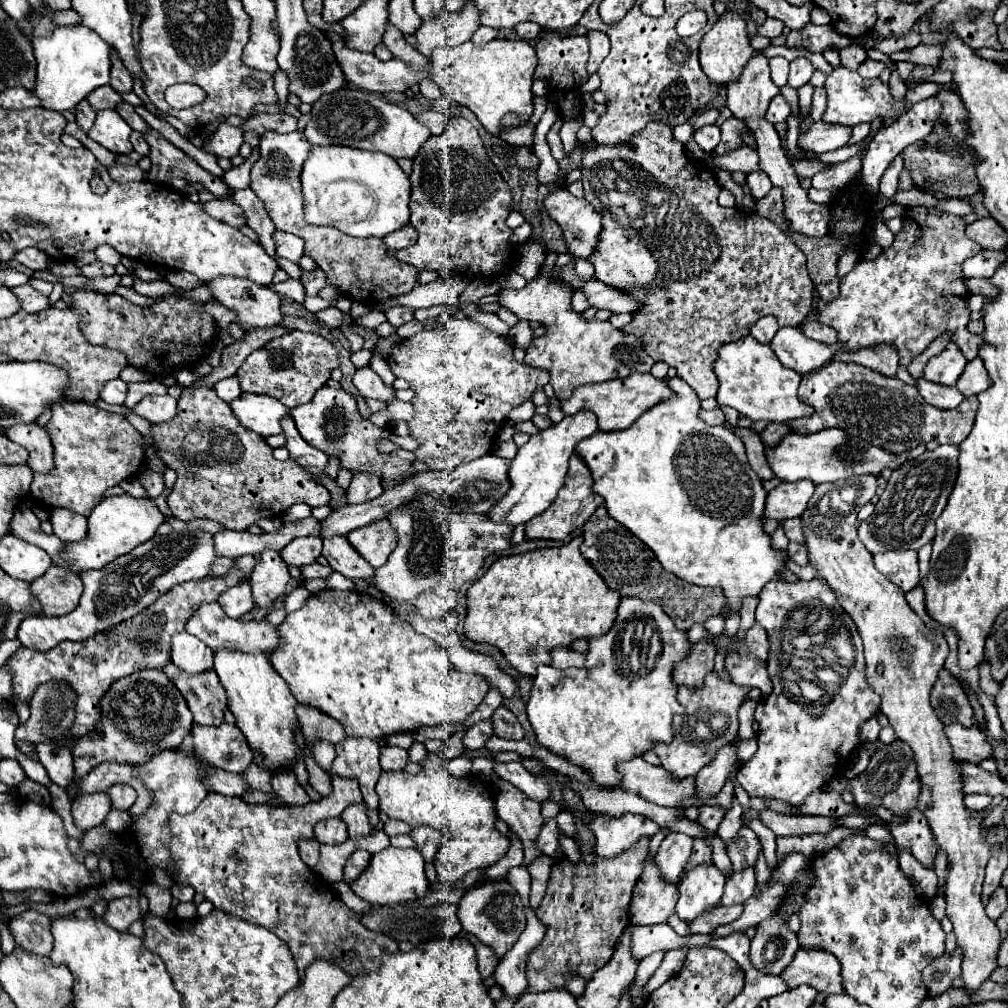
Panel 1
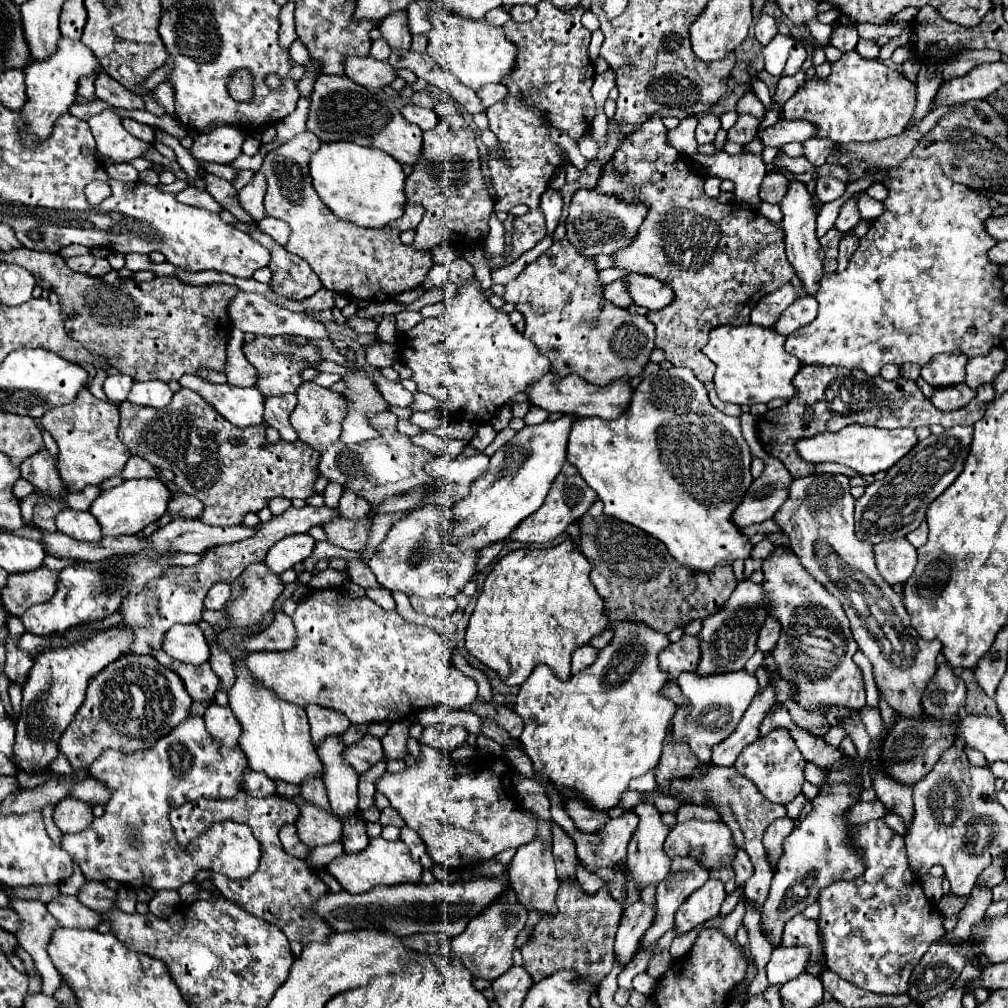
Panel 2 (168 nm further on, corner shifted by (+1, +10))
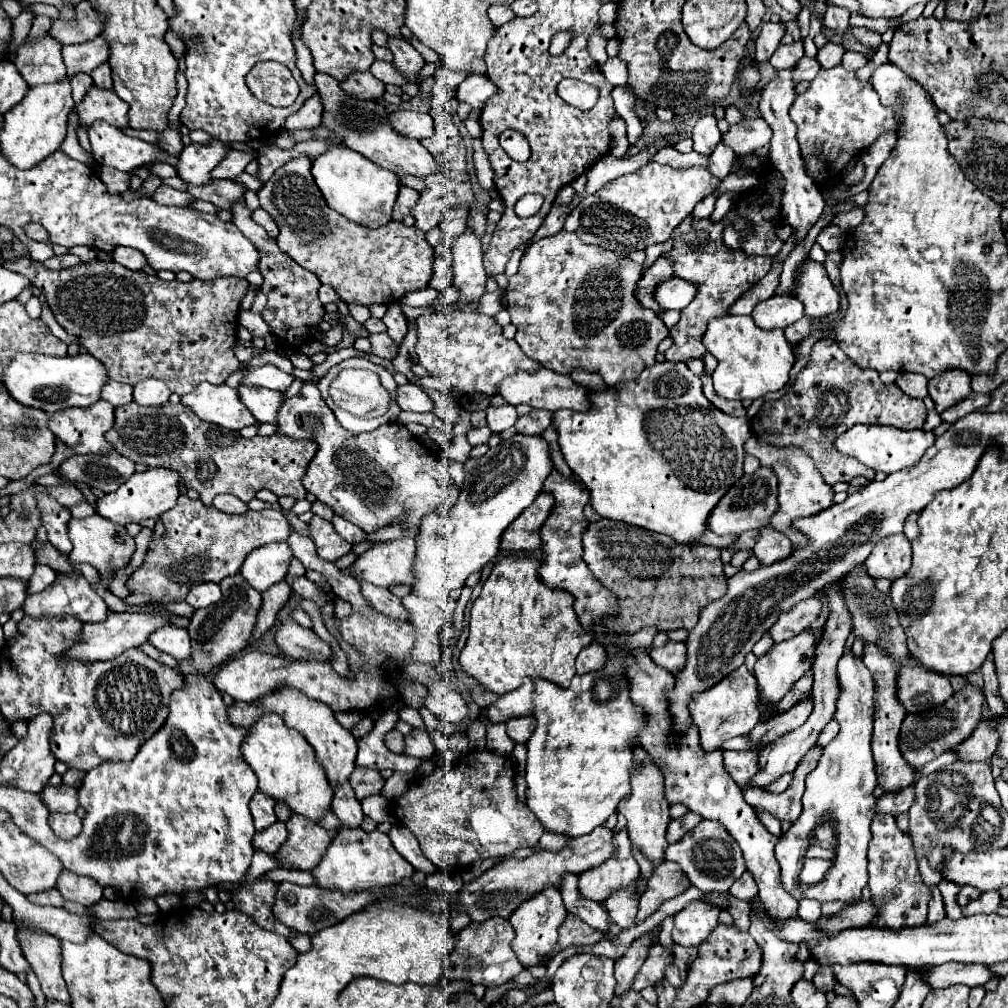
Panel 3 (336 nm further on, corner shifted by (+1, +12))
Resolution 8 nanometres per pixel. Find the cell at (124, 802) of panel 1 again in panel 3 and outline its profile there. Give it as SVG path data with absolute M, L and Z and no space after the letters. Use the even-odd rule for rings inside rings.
M47 785L41 791L41 801L49 809L49 813L69 813L79 807L77 789L69 785L59 785L59 787Z

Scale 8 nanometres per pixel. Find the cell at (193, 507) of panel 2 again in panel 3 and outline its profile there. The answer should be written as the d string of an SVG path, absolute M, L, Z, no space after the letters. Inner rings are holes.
M187 495L177 499L177 505L161 515L165 535L157 541L149 541L149 549L143 565L127 579L131 593L147 593L155 603L183 601L187 591L201 581L219 583L227 575L235 575L245 555L269 543L287 541L291 527L281 511L245 511L241 515L229 515L217 507L205 507L201 499L193 501Z

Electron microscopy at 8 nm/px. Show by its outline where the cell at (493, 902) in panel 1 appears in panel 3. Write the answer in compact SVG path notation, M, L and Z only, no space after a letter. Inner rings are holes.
M487 919L483 923L471 923L467 929L457 933L457 945L451 953L455 961L443 961L443 977L447 981L467 981L471 985L485 985L485 987L499 987L511 981L517 973L523 971L523 965L515 957L511 949L511 941L515 931L507 925L507 919Z

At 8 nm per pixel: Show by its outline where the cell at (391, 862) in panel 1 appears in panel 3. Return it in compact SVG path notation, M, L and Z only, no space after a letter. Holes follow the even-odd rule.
M341 829L331 839L319 867L315 867L311 873L315 877L315 885L329 891L351 893L405 883L413 875L413 867L395 851L389 835L377 829L371 833L365 833L363 829Z

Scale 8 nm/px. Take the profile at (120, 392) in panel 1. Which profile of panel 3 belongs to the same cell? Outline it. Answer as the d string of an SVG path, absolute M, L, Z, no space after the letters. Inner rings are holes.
M109 381L107 387L103 387L103 391L101 391L101 399L109 401L115 407L127 405L133 401L133 387L117 383L117 381Z

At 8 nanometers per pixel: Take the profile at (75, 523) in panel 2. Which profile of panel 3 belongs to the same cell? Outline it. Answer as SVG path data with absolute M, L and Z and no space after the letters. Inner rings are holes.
M91 515L87 519L71 519L69 521L69 539L73 543L69 563L73 567L79 563L93 565L99 571L103 585L109 585L109 581L115 577L115 573L119 569L123 569L125 565L129 565L129 561L135 553L135 541L127 533L127 529L123 525L111 523L109 519L105 519L101 515Z

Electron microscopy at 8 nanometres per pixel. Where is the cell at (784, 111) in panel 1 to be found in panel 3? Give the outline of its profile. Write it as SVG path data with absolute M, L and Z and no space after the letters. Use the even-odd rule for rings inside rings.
M803 57L803 59L795 65L795 81L813 81L819 71L821 71L821 65L819 65L817 59Z

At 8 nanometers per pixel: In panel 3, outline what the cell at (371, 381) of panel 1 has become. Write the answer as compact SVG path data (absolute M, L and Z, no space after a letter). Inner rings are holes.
M407 383L407 385L399 387L397 405L403 411L415 411L415 413L433 411L433 401L429 399L429 395L423 389L419 389L417 385L413 385L413 383Z

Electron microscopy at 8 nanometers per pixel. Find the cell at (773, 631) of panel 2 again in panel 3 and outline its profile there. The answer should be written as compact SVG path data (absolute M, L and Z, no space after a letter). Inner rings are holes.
M809 599L803 603L797 603L791 611L779 615L775 627L771 627L771 637L775 643L787 641L793 635L799 635L799 631L805 631L821 613L823 603L821 599Z

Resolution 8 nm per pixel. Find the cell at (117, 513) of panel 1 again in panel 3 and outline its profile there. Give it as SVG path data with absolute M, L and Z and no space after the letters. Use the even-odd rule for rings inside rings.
M147 469L143 473L133 473L117 491L97 499L97 513L119 525L139 523L147 517L157 519L161 513L175 507L179 497L179 481L179 473L171 469Z

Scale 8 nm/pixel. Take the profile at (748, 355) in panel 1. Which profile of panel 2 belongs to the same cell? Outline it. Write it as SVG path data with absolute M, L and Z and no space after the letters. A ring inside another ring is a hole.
M723 325L709 333L709 341L703 347L703 353L715 363L715 391L717 397L725 403L735 405L755 405L769 403L771 399L791 399L797 395L791 379L801 369L801 361L795 361L783 349L783 335L775 329L759 325L731 327Z

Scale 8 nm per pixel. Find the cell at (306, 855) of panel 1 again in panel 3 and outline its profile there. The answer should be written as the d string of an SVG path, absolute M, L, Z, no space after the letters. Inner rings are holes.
M277 821L277 823L273 823L271 827L259 831L259 833L253 837L251 845L253 845L255 851L265 851L265 853L271 853L271 855L273 855L273 853L283 845L285 839L287 839L285 823Z

